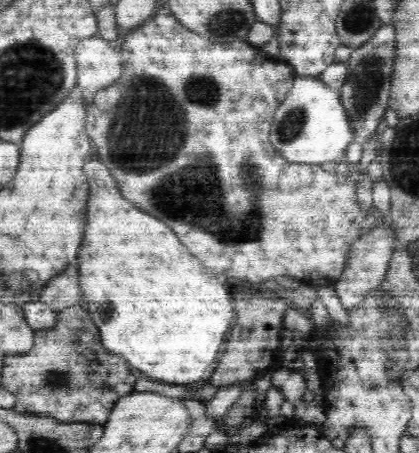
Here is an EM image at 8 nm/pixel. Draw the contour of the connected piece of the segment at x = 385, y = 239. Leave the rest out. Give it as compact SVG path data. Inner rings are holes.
M378 222L368 234L360 235L357 242L352 244L346 269L342 272L340 280L334 286L342 306L347 311L350 308L354 308L354 306L360 306L364 302L366 294L370 294L372 290L376 290L376 288L379 288L383 284L397 242L393 238L393 230L391 229Z

